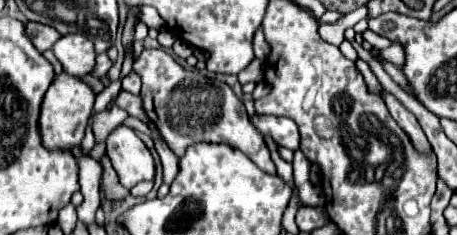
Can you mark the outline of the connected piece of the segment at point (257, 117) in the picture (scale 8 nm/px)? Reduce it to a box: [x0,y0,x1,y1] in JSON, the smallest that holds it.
[252,114,300,150]

